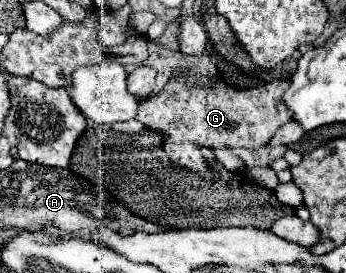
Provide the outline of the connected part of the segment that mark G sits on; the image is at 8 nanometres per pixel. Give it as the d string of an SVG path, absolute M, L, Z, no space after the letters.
M176 72L176 78L170 80L156 98L140 102L136 120L168 138L164 142L164 150L176 164L192 172L200 172L206 178L214 178L216 174L206 168L204 156L198 152L198 148L258 148L268 144L276 130L284 126L292 116L292 112L288 112L288 108L282 104L282 96L288 90L288 84L290 80L272 80L260 88L234 90L216 78L214 90L210 90L198 88L198 78L194 74L184 76Z

